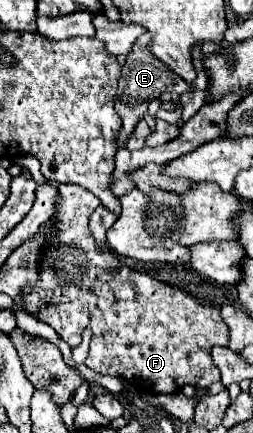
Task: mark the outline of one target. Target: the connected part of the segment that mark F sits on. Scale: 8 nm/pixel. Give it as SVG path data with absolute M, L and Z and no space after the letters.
M72 183L58 185L58 191L60 191L60 201L56 211L58 239L54 239L44 251L40 279L24 287L24 307L30 313L36 313L42 299L48 301L50 305L40 313L40 319L44 319L44 323L50 323L70 347L77 347L81 342L82 331L90 329L92 341L85 365L98 373L126 379L128 385L140 389L142 393L170 395L182 389L184 385L206 389L216 381L220 381L219 370L209 366L209 361L204 361L204 355L212 345L228 343L228 327L220 317L220 309L212 305L202 305L198 299L180 291L178 287L170 287L162 281L152 279L146 273L138 273L122 265L118 257L112 255L112 251L108 251L106 243L100 243L90 235L86 215L92 215L94 209L100 205L96 195Z

